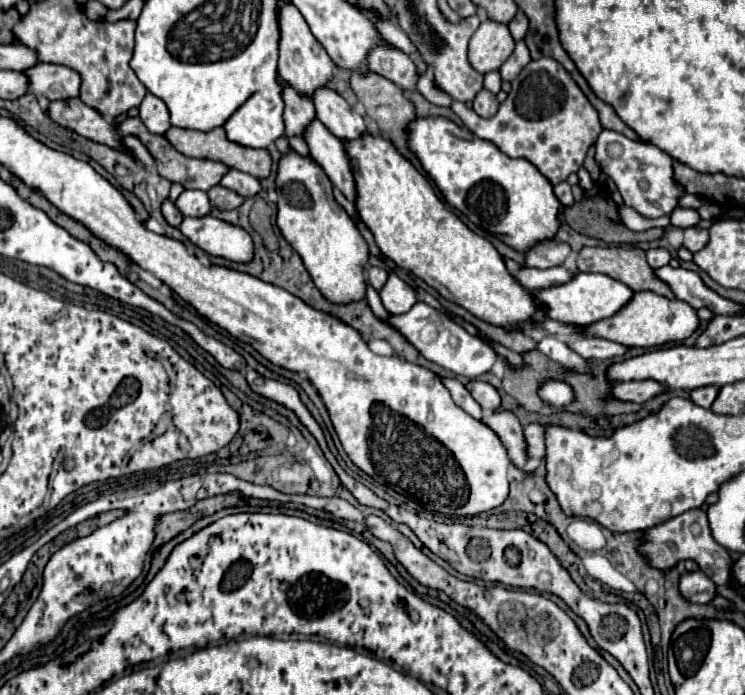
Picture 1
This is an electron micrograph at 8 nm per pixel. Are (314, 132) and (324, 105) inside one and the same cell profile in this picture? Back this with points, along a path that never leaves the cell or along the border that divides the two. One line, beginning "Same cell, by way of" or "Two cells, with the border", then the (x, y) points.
Two cells, with the border (316, 116), (335, 137), (338, 137), (343, 142)

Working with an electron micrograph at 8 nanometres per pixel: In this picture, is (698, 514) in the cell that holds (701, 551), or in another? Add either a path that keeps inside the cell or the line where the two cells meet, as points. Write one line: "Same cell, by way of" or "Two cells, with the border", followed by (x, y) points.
Same cell, by way of (696, 550), (685, 525)

